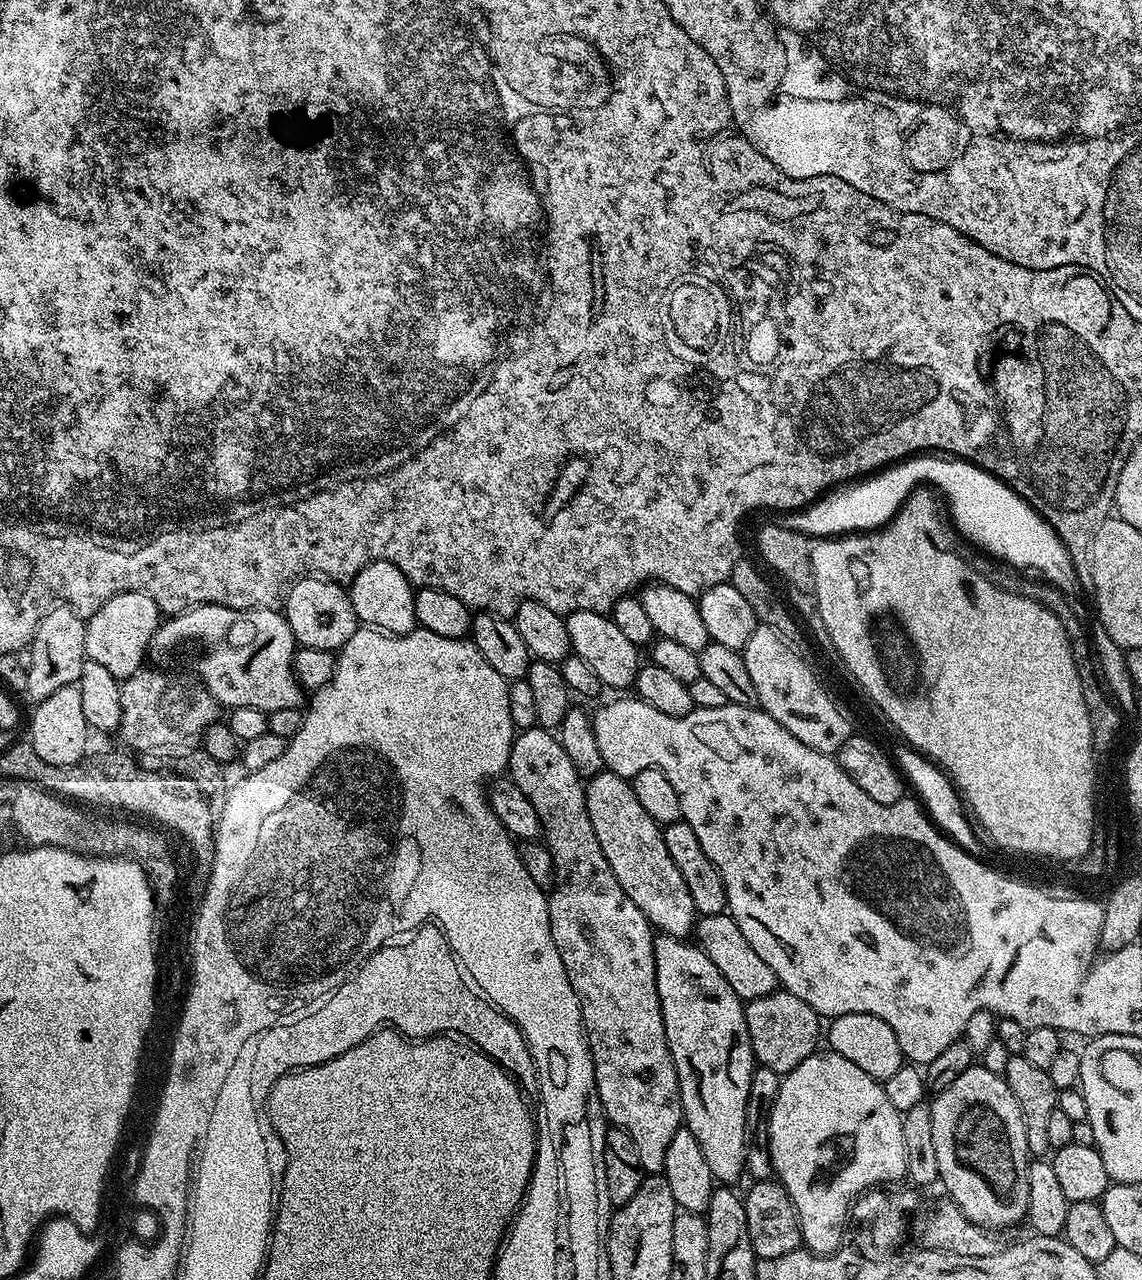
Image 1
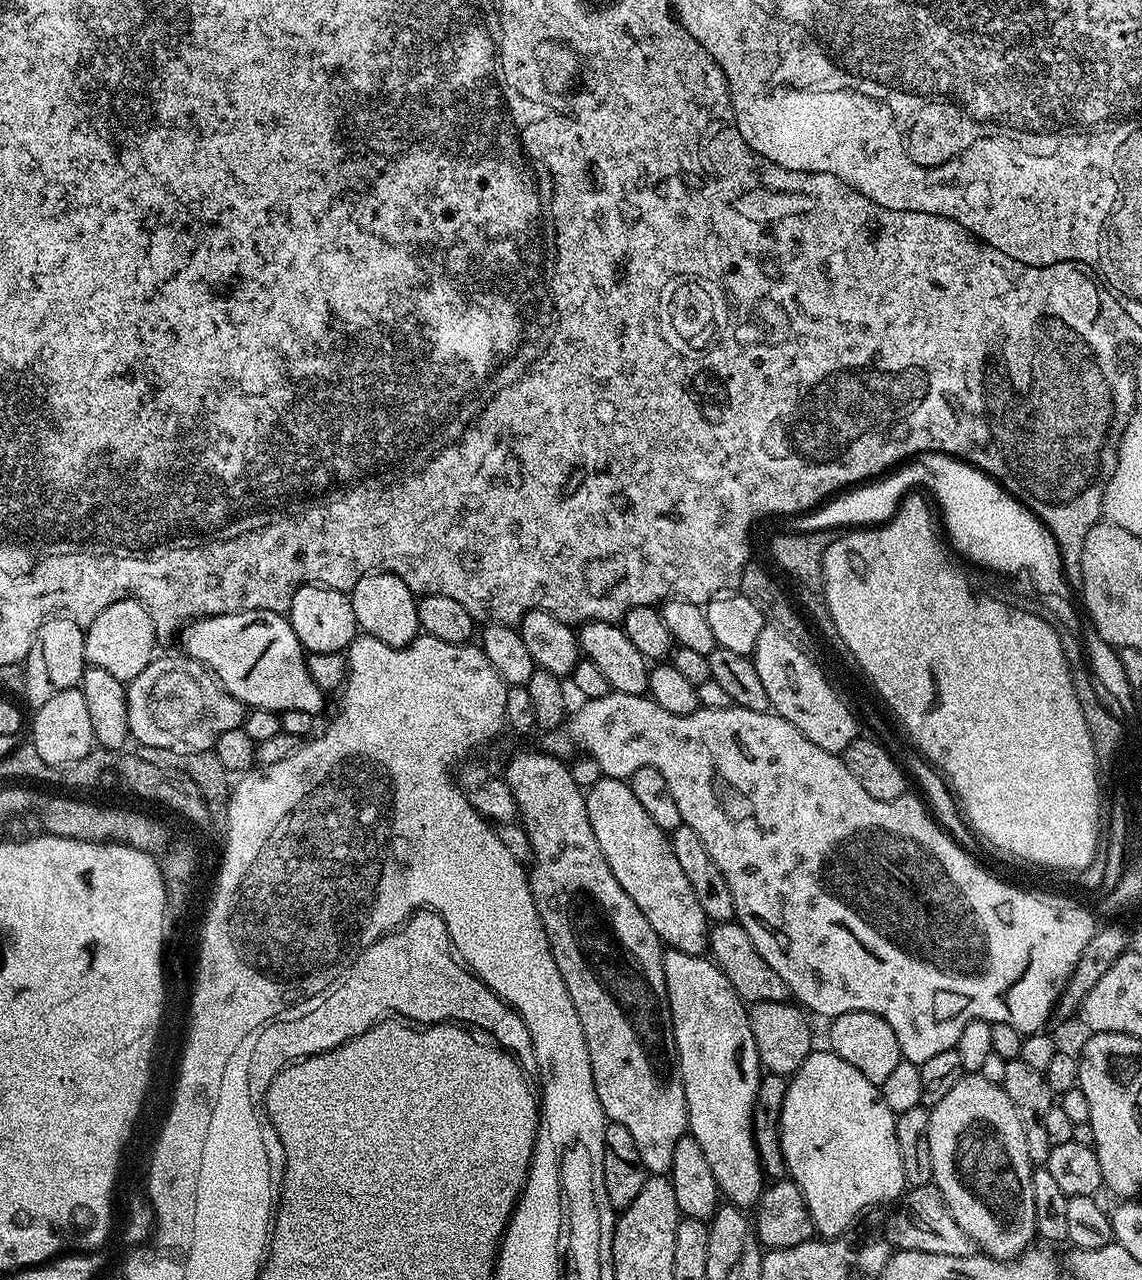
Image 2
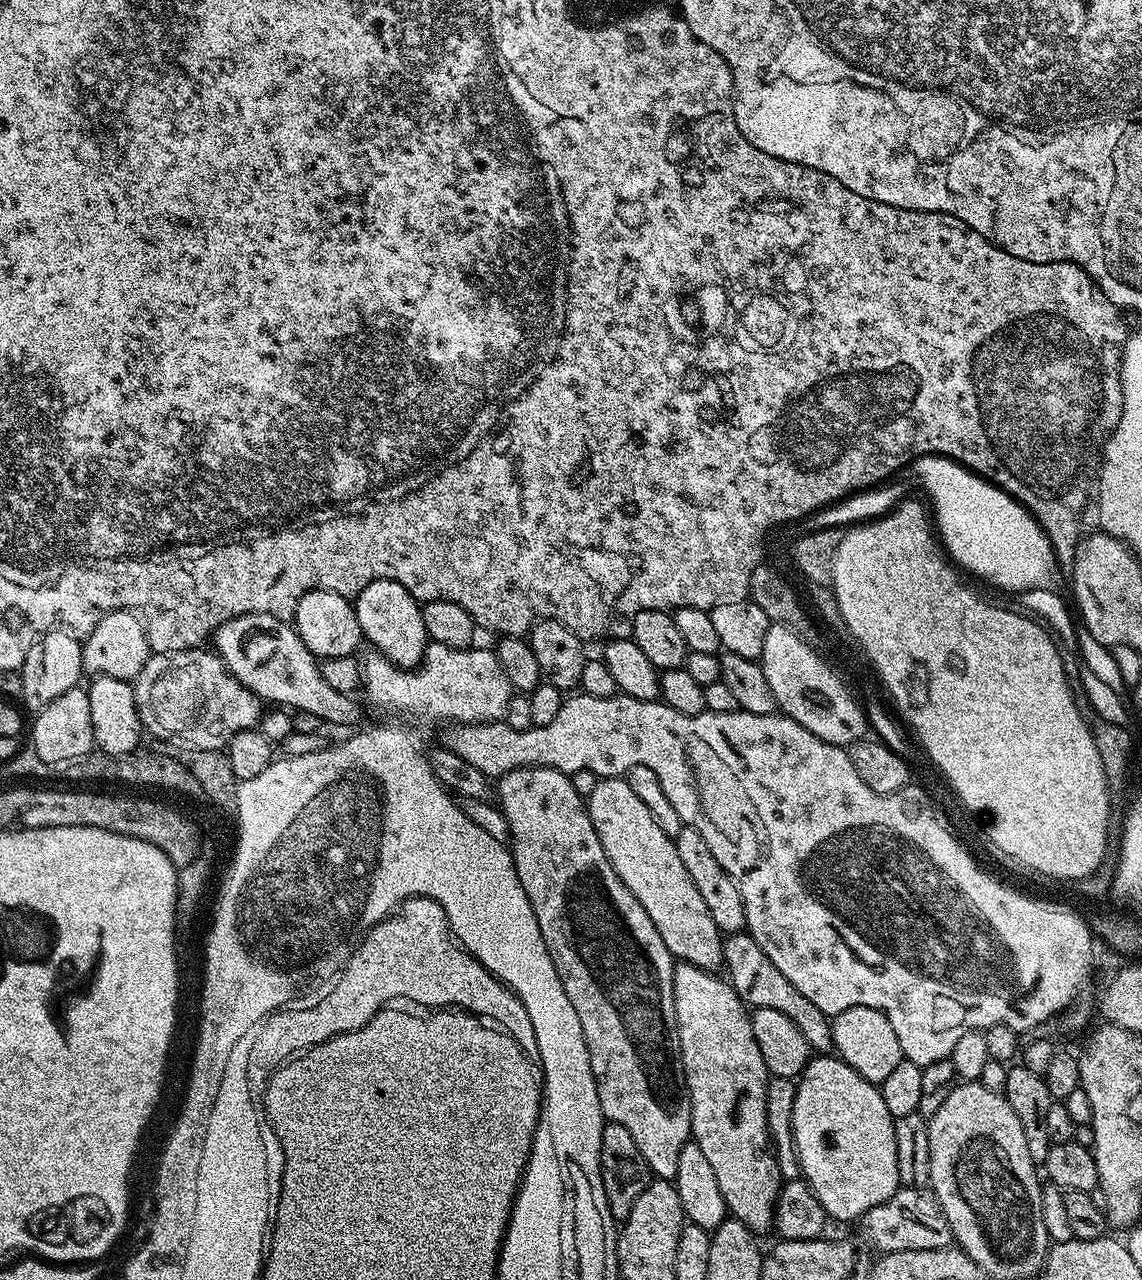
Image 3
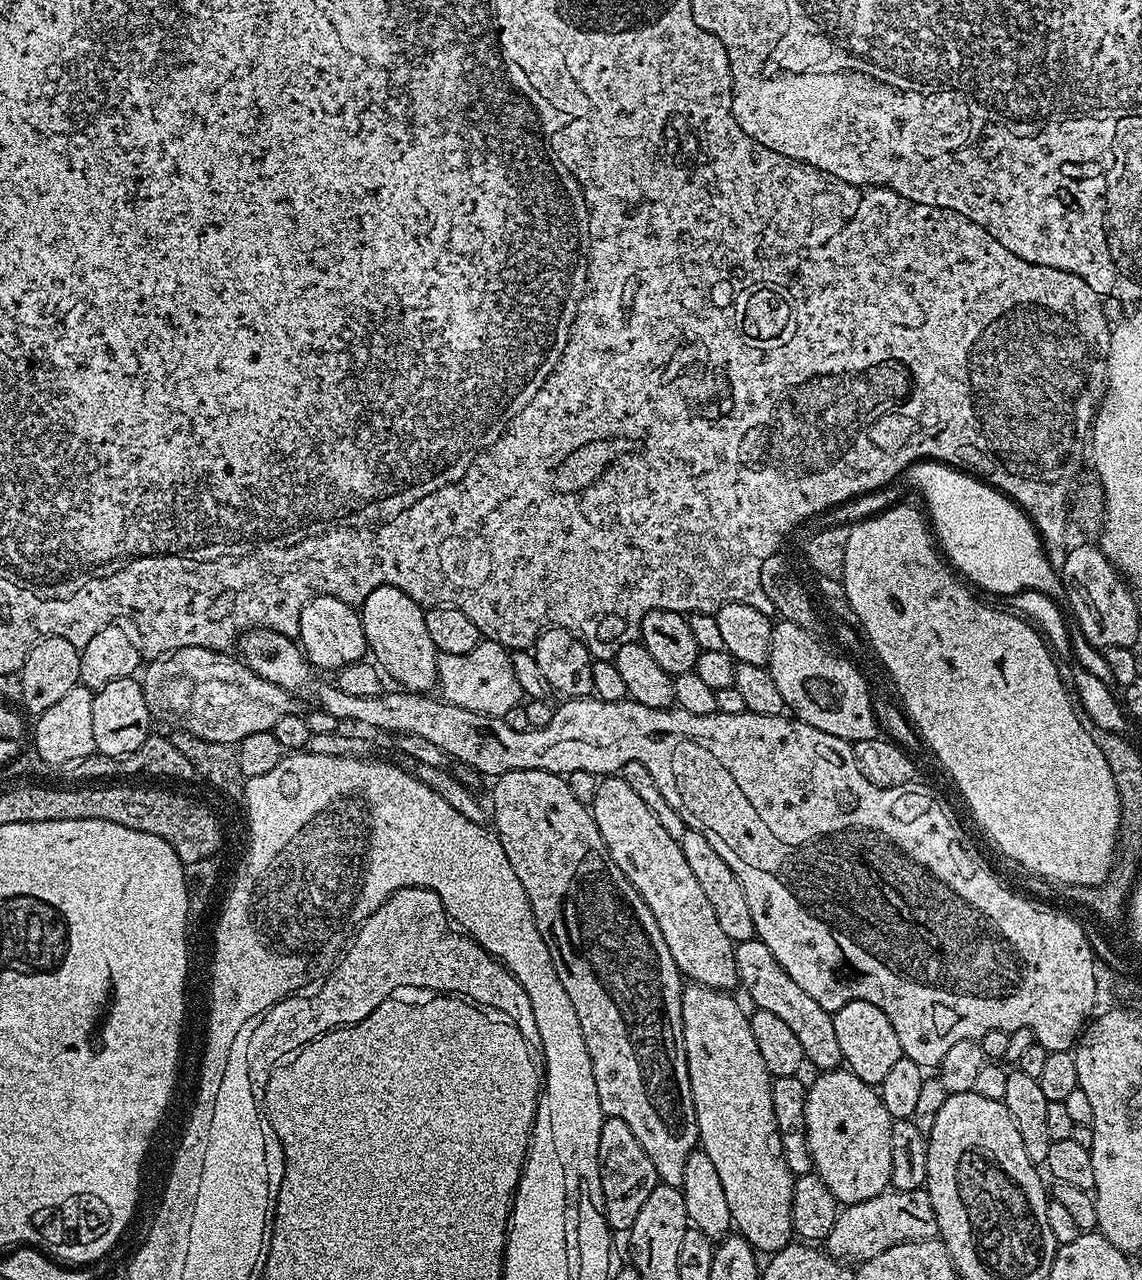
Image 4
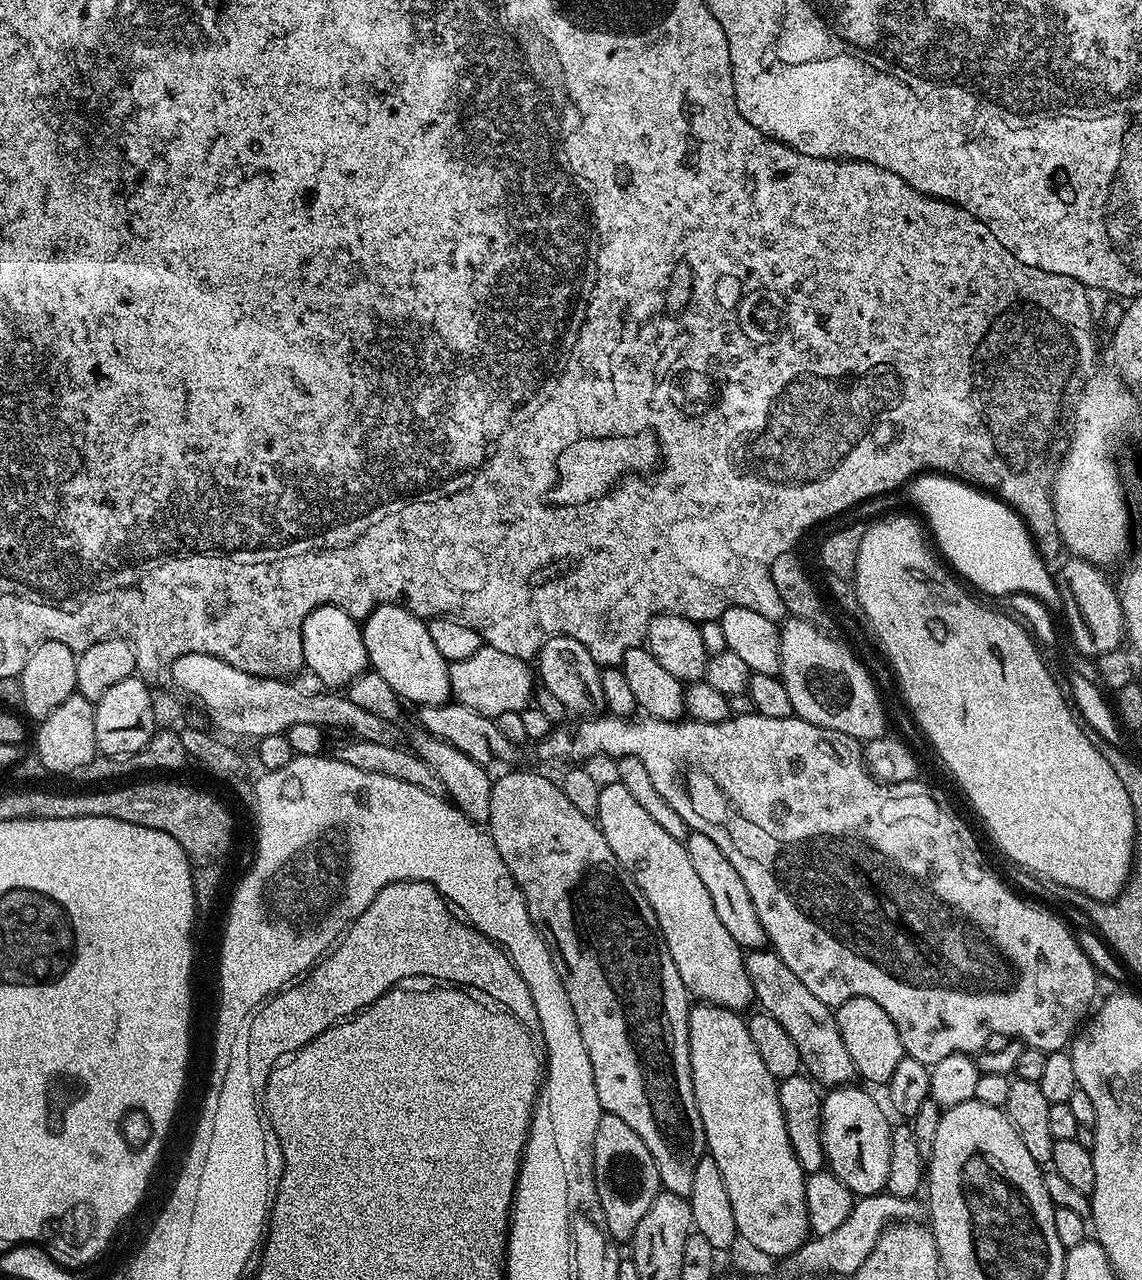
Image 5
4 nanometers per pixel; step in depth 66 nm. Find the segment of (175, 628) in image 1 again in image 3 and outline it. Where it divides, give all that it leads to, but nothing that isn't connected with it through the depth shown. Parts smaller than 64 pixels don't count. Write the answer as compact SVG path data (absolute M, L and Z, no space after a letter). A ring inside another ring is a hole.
M246 614L227 620L214 633L214 651L242 686L246 686L261 702L283 706L288 710L318 714L329 725L356 724L360 720L360 704L349 693L330 687L322 678L317 657L302 642L289 621L270 614Z

